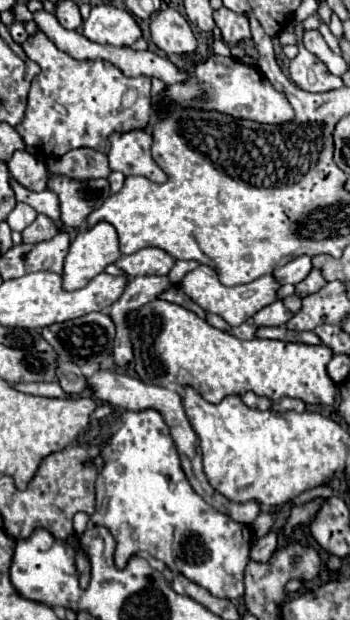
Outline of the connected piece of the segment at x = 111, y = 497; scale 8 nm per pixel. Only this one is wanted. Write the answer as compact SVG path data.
M144 410L144 412L124 412L122 414L122 420L120 420L120 428L112 434L110 442L104 444L102 448L102 458L106 460L106 464L102 466L100 474L98 474L98 480L96 480L96 512L90 516L90 522L96 524L96 526L104 526L112 532L114 540L116 540L116 568L124 568L126 562L134 556L134 554L152 554L156 556L158 560L166 562L166 566L174 572L180 572L184 574L186 578L190 578L192 582L198 582L202 588L210 590L214 596L218 598L240 598L244 594L244 568L248 566L250 562L250 542L252 542L252 530L246 526L246 524L240 524L240 522L234 522L230 518L226 518L226 514L214 510L202 496L198 496L192 486L188 484L186 480L186 474L182 472L180 468L180 458L178 458L178 452L176 452L176 446L174 446L174 440L170 438L170 430L164 422L164 418L156 412L156 410Z

